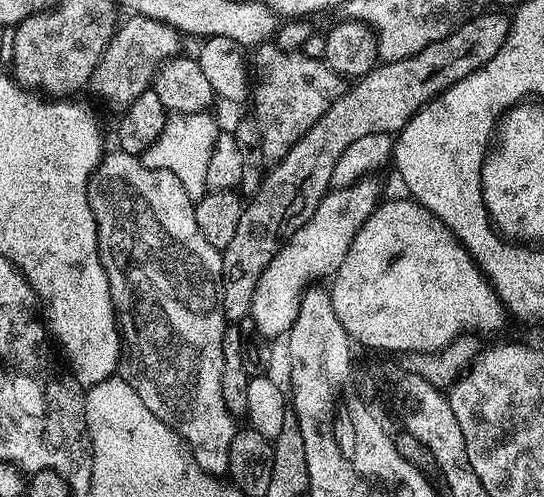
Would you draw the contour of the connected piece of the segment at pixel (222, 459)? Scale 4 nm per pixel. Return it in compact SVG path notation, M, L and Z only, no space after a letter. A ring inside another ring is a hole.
M116 148L113 154L105 153L100 165L96 167L92 179L88 181L88 199L90 208L94 212L94 220L98 228L98 248L102 268L106 272L106 280L110 284L110 296L116 309L116 320L120 327L122 339L122 350L126 357L123 359L123 369L134 392L142 396L142 404L162 420L171 430L180 437L191 450L198 468L211 476L227 475L228 461L230 460L230 442L234 440L238 429L237 419L226 408L226 400L222 400L222 340L224 339L224 327L226 319L224 316L224 305L222 304L222 264L224 259L221 251L214 248L214 244L206 244L206 236L198 228L196 219L196 202L192 201L178 182L173 172L162 170L151 170L143 166L141 159L134 154Z

